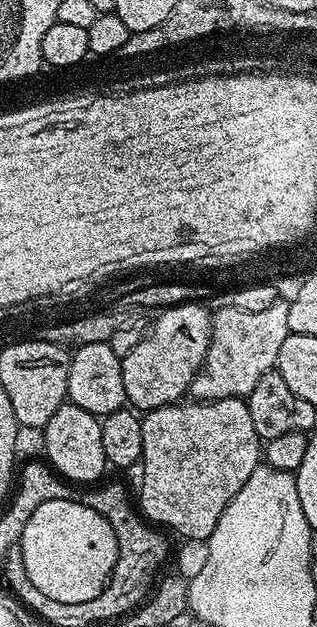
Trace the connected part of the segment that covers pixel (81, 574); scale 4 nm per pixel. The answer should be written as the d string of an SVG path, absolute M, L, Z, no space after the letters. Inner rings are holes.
M51 499L38 505L38 509L34 509L30 516L30 521L26 521L26 529L22 529L18 546L22 549L26 577L34 581L38 593L46 593L50 601L62 601L66 605L94 601L94 597L98 597L98 593L102 593L102 589L108 584L108 578L120 555L120 546L116 543L109 516L104 511L95 511L69 499Z

